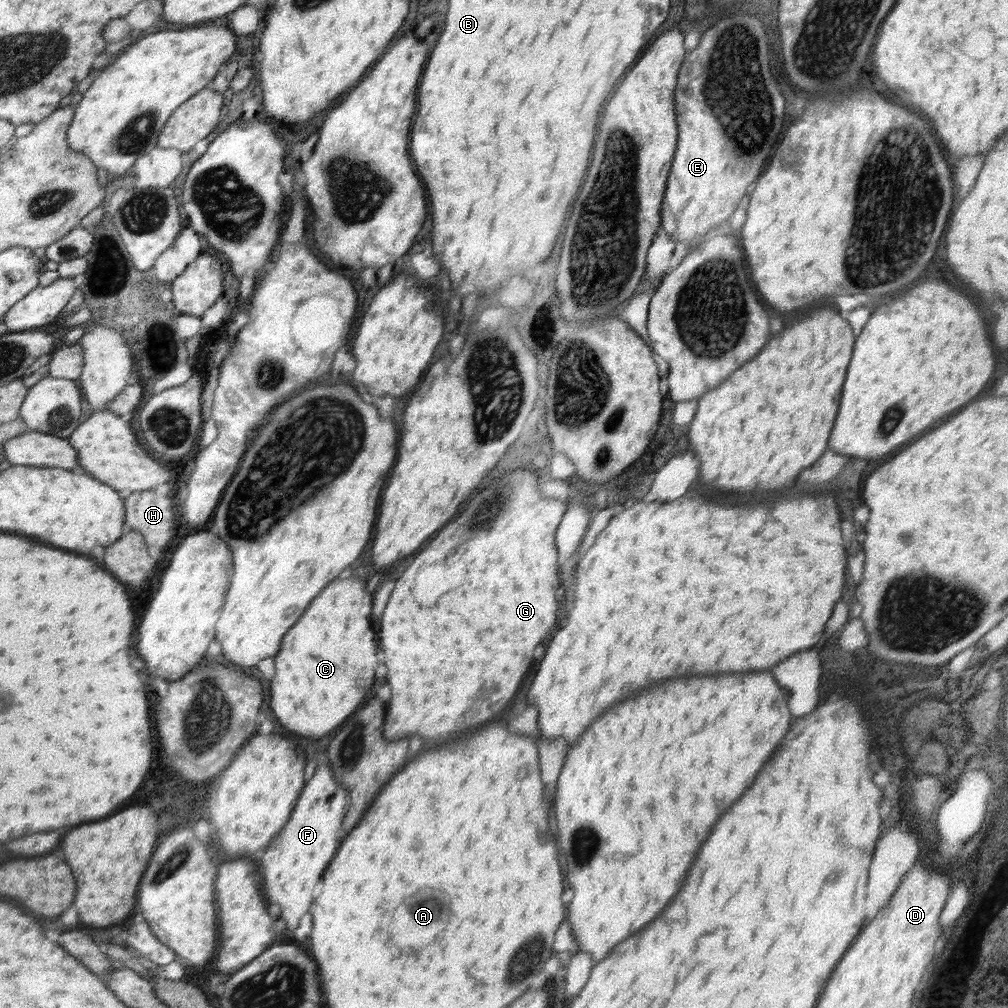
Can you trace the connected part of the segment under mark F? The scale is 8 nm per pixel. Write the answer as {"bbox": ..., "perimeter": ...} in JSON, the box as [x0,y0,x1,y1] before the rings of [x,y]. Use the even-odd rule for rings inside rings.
{"bbox":[259,762,350,932],"perimeter":[[[320,762],[312,777],[305,783],[294,810],[290,814],[290,819],[282,827],[282,830],[274,836],[274,839],[270,841],[266,852],[259,860],[259,864],[262,865],[265,871],[264,884],[261,885],[261,888],[265,894],[266,902],[269,905],[276,903],[282,908],[284,916],[280,916],[279,922],[286,926],[286,932],[295,930],[296,926],[298,926],[298,920],[302,918],[302,914],[306,914],[310,904],[314,902],[323,872],[334,858],[340,845],[338,834],[349,806],[350,791],[339,786],[339,782],[332,775],[327,762]]]}

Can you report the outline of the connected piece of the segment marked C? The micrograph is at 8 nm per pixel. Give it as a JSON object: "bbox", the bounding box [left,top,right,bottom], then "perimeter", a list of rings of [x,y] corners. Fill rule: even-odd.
{"bbox":[269,575,376,738],"perimeter":[[[354,575],[344,578],[336,577],[318,593],[302,617],[282,637],[280,651],[274,656],[274,677],[269,684],[270,706],[278,724],[288,732],[320,738],[326,732],[334,730],[360,706],[366,698],[366,690],[374,684],[376,672],[376,646],[374,646],[374,630],[372,630],[372,594],[364,594],[370,588],[372,580],[362,580]]]}

